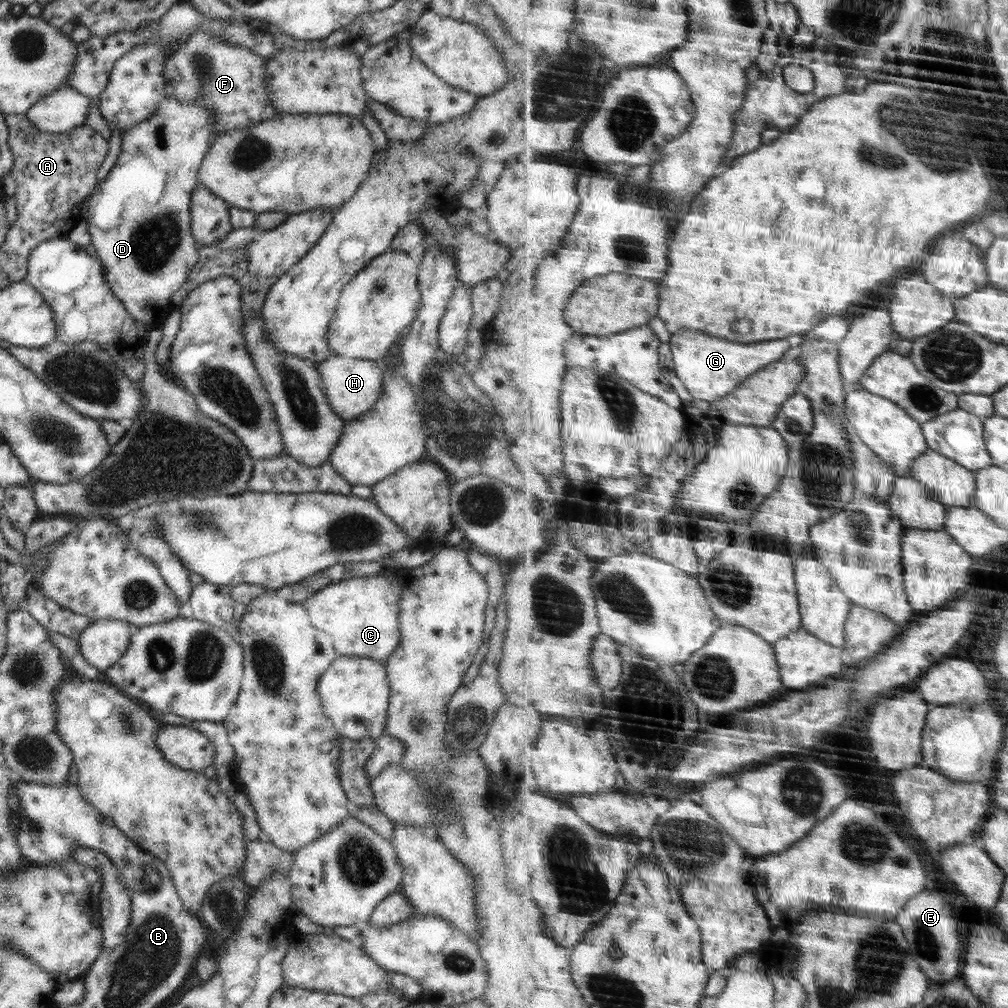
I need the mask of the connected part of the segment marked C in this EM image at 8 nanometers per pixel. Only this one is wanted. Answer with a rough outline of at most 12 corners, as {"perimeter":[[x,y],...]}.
{"perimeter":[[399,573],[332,583],[304,602],[338,655],[400,645]]}

